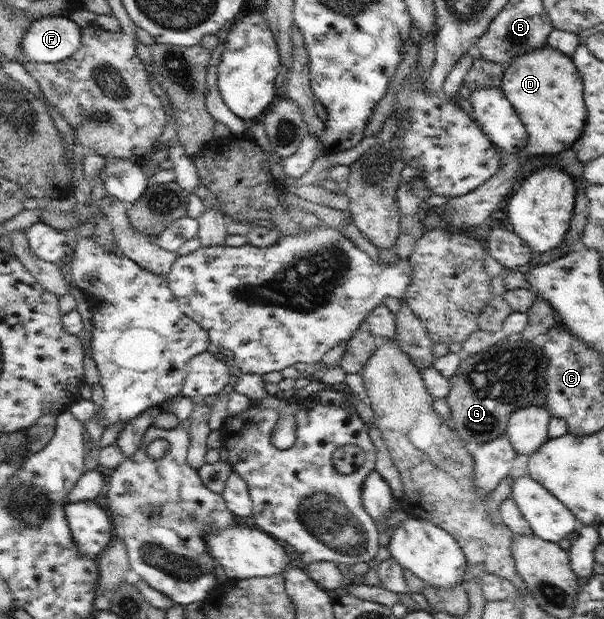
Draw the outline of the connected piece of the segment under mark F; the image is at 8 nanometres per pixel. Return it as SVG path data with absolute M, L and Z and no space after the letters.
M47 16L30 24L21 53L28 60L56 63L69 58L81 44L81 27L69 17Z

